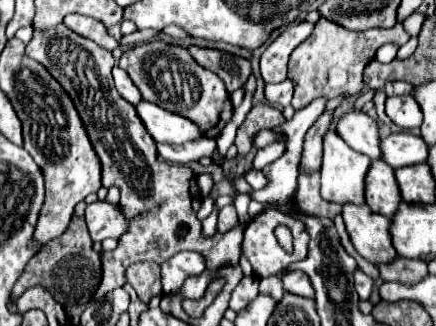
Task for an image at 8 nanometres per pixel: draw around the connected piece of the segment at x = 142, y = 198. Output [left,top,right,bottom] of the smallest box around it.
[25,25,243,299]

